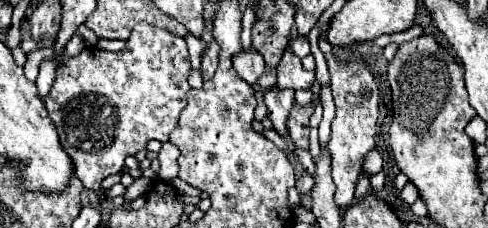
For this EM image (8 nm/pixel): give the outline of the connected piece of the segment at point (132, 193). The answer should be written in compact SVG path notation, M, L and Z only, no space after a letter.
M139 177L139 179L135 179L135 183L133 183L131 187L127 187L125 201L133 201L133 199L137 199L139 195L145 195L149 185L151 185L151 179L145 179L145 177Z

